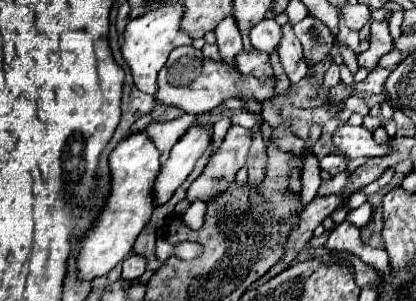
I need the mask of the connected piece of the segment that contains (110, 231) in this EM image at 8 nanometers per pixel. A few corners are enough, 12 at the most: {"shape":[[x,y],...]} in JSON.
{"shape":[[145,132],[109,154],[109,198],[79,242],[81,280],[129,256],[155,210]]}

